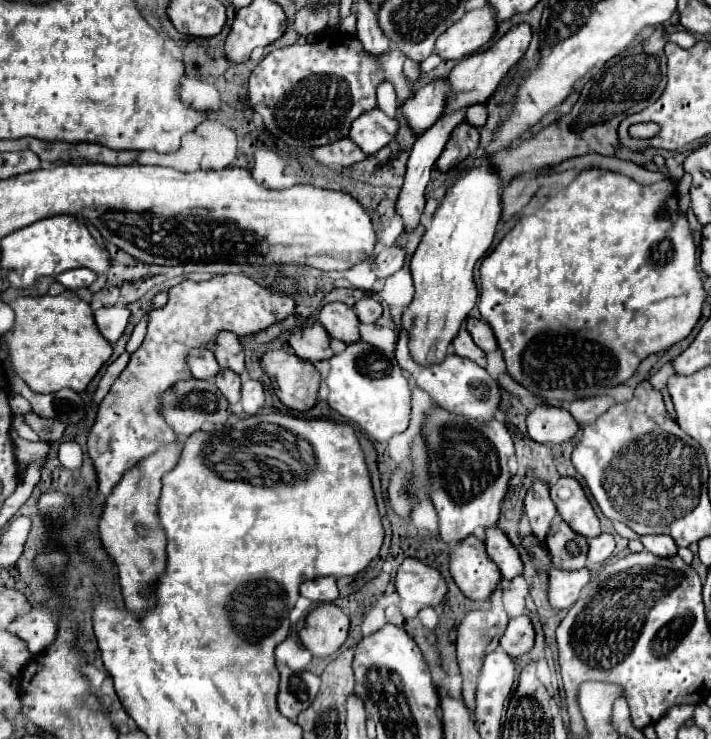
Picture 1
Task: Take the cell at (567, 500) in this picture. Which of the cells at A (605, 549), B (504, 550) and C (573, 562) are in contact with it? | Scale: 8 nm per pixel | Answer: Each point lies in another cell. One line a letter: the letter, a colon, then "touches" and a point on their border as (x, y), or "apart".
A: touches (597, 535)
B: apart
C: touches (572, 528)

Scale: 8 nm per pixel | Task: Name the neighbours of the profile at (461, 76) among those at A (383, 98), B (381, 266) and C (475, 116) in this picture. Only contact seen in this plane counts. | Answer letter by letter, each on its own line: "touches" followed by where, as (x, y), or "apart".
A: apart
B: apart
C: touches (475, 103)

